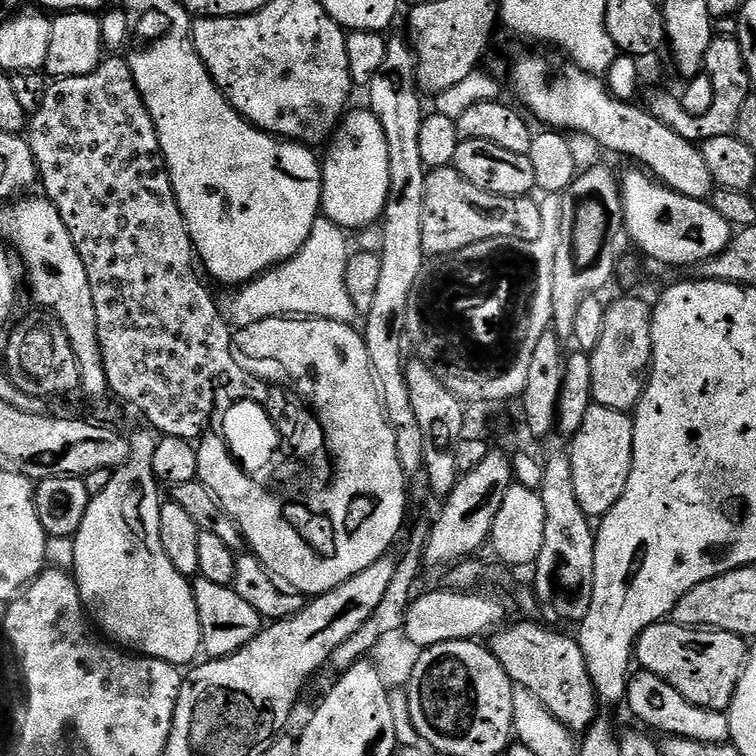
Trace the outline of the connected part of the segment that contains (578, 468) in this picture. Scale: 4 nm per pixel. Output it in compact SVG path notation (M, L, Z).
M593 403L588 409L582 426L571 437L570 455L574 470L574 490L578 494L578 506L590 518L602 518L622 498L626 482L632 469L634 434L633 417L627 412L610 410L606 406Z

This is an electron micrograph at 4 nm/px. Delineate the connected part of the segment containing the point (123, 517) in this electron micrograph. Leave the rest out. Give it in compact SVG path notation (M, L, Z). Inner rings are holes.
M147 431L140 437L135 437L130 458L113 471L110 486L102 494L89 499L82 526L73 539L74 562L71 571L80 588L80 597L87 615L95 621L98 628L100 623L99 631L109 641L132 654L149 656L177 666L188 663L191 665L197 659L195 656L202 652L198 606L194 602L192 585L189 577L174 570L174 562L170 562L170 558L166 558L166 550L162 550L162 534L158 534L162 497L156 492L140 492L140 480L152 476L154 450L158 439L155 431Z

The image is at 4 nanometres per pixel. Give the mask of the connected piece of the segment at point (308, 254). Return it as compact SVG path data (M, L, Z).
M317 222L310 238L285 264L270 268L263 276L237 287L225 300L219 301L220 313L233 329L254 326L254 322L275 316L311 318L352 324L358 313L350 293L346 291L346 262L350 255L345 229L331 222Z

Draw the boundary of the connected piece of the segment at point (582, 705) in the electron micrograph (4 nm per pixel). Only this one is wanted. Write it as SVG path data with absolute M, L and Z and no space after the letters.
M543 623L540 624L512 624L509 628L504 626L493 631L490 636L492 638L490 650L502 666L502 670L506 670L506 674L515 687L530 690L530 694L534 694L534 698L538 698L538 702L542 702L542 706L550 710L554 718L558 718L558 722L562 722L574 734L583 734L598 719L598 713L596 713L598 701L594 686L590 682L590 674L586 670L586 658L582 658L580 641L573 637L571 640L570 637L560 633L563 631L549 630Z

